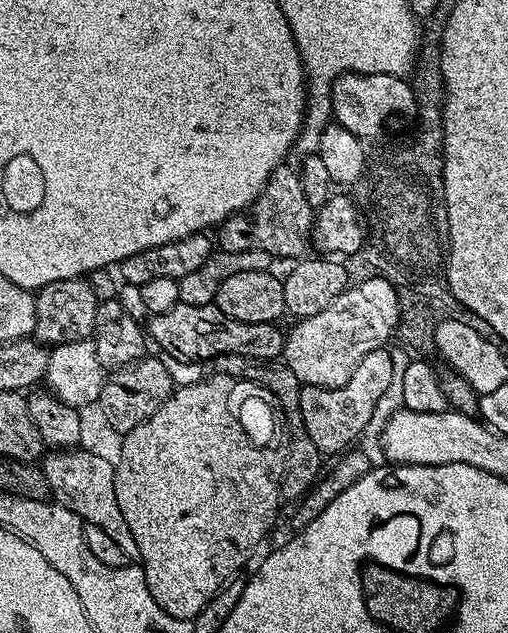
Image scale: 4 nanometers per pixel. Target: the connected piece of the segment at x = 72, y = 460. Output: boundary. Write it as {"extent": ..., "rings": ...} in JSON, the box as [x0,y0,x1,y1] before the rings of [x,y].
{"extent":[41,450,138,557],"rings":[[[51,450],[42,457],[41,467],[51,487],[51,496],[73,510],[73,514],[82,518],[84,524],[101,526],[101,530],[105,530],[105,534],[109,534],[109,538],[113,538],[113,542],[117,542],[117,546],[125,550],[127,557],[138,557],[137,542],[133,542],[133,530],[129,530],[129,522],[125,522],[121,506],[117,506],[114,463],[95,452],[79,451]]]}

